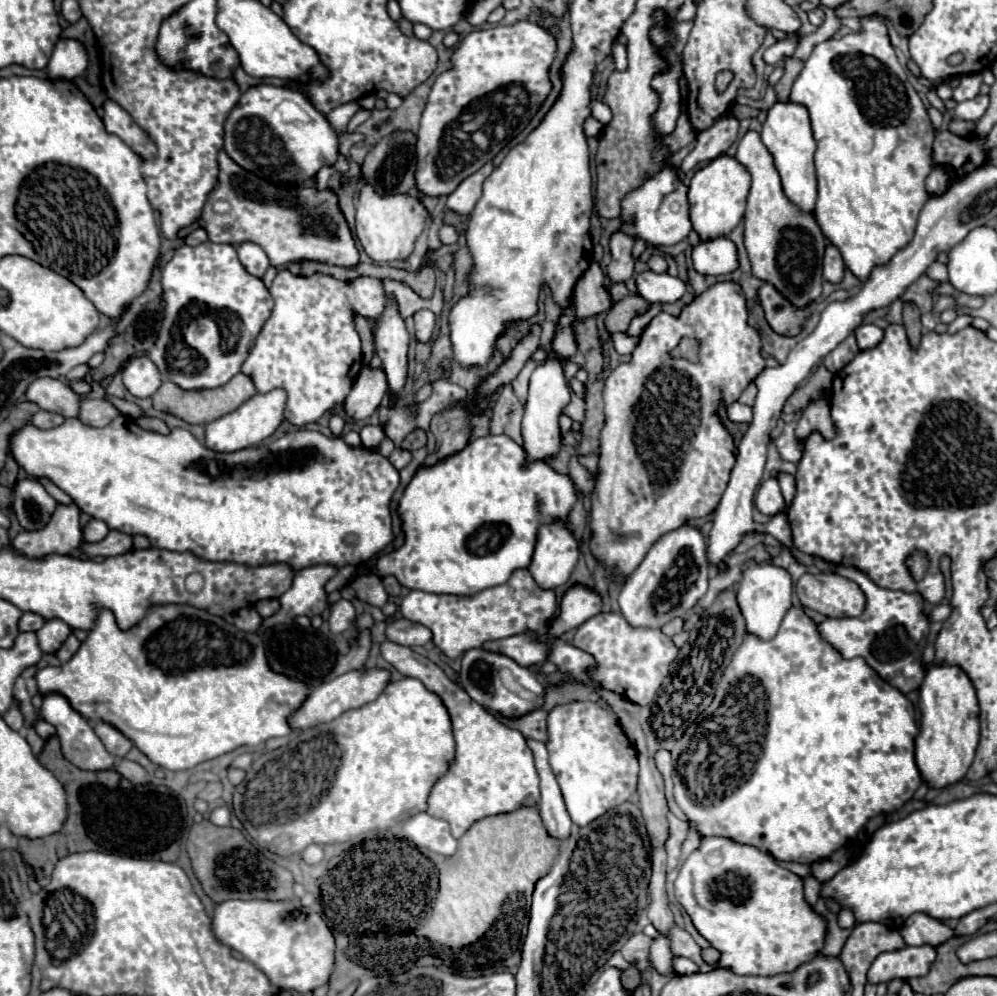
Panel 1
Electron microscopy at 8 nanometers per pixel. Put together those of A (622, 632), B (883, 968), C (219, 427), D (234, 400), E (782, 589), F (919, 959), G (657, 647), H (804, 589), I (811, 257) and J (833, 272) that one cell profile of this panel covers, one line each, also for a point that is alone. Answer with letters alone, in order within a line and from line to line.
A G
B F
C
D
E
H
I
J

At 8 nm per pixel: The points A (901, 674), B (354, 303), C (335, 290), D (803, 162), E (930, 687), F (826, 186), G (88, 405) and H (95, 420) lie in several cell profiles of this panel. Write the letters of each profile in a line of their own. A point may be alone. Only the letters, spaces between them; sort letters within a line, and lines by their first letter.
A
B C
D
E
F
G H

